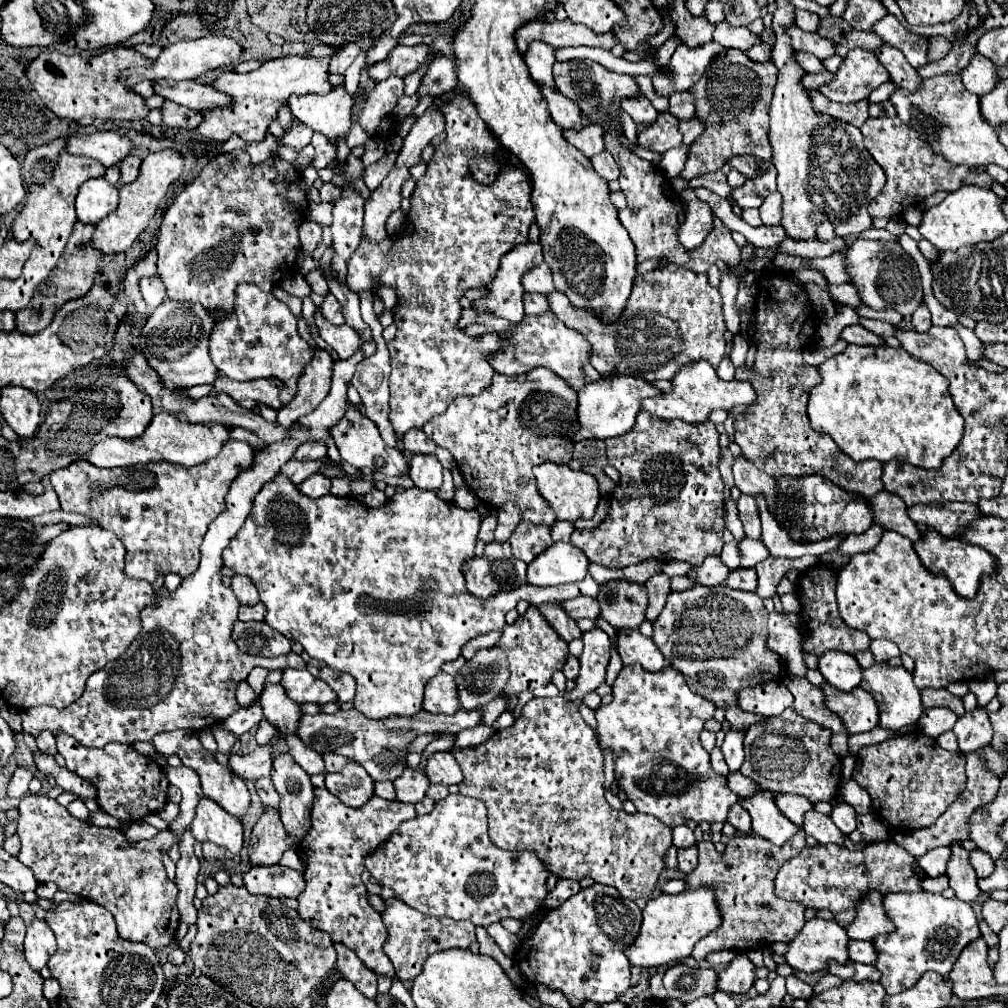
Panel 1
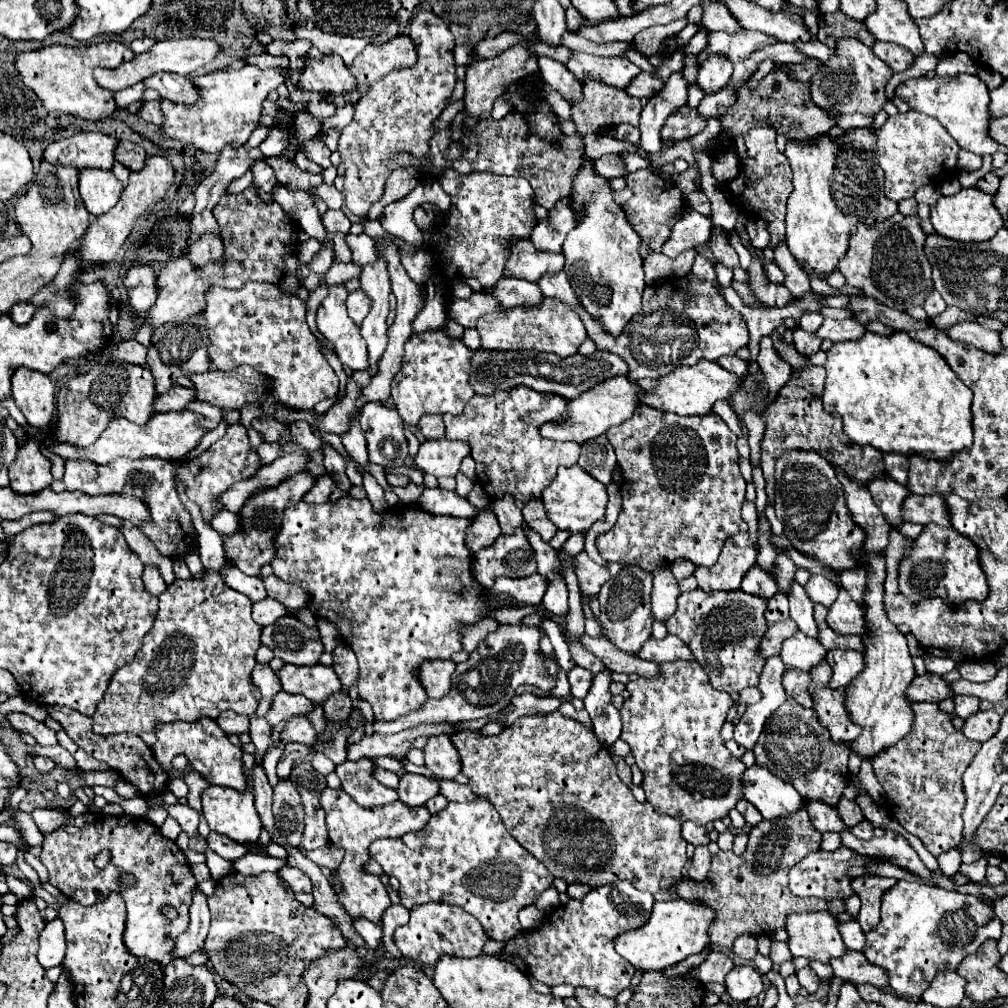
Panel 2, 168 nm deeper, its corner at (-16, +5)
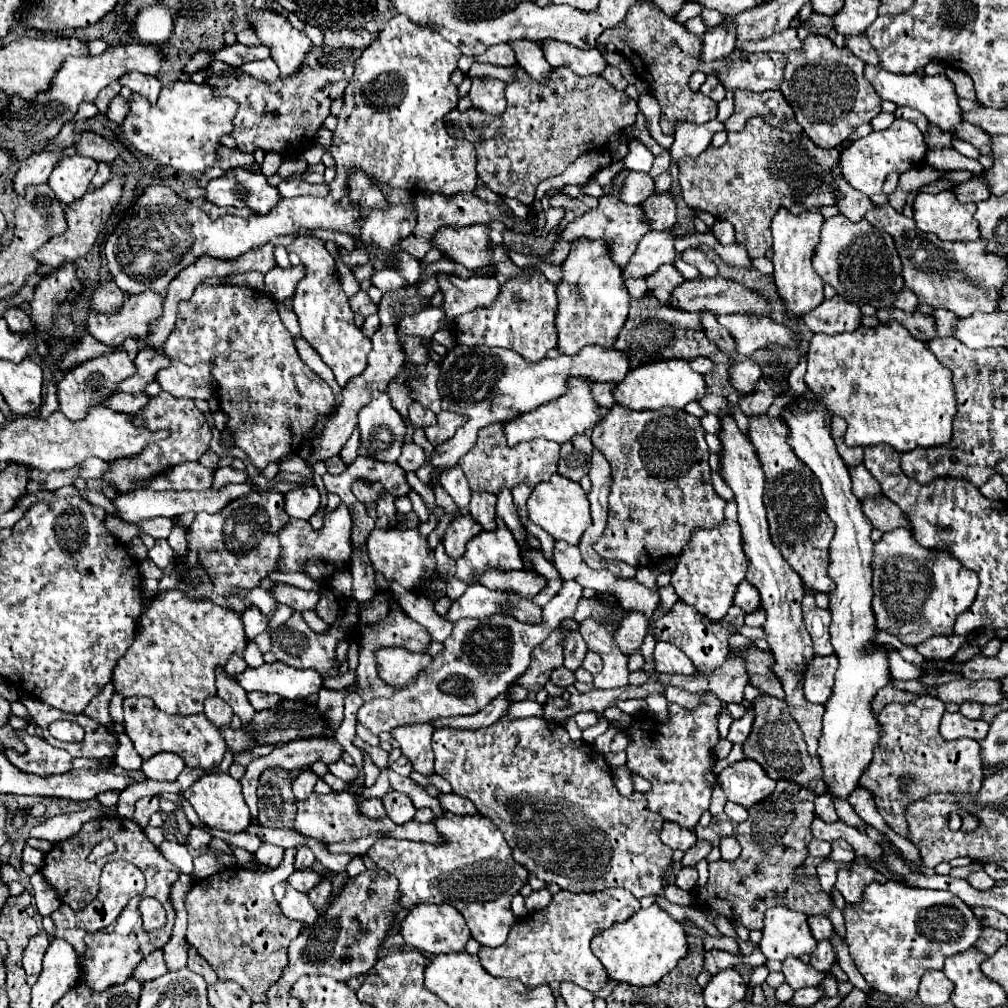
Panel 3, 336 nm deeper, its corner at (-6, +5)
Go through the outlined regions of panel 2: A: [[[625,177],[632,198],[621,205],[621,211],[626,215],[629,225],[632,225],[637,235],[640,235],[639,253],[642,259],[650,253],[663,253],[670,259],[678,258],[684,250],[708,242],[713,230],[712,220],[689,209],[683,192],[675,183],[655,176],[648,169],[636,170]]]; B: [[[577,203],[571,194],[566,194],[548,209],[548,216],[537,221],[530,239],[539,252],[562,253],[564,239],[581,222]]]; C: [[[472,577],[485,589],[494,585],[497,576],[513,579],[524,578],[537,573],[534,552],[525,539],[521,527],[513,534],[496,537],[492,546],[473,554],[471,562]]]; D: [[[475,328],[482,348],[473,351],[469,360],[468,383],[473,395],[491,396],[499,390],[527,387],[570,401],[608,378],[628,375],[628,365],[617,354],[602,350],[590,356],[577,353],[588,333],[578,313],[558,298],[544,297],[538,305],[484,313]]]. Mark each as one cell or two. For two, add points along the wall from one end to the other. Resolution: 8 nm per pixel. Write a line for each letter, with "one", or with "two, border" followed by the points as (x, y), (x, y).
A: two, border (688, 208), (671, 226), (668, 237), (661, 245), (662, 252)
B: one
C: one
D: two, border (482, 348), (505, 350), (530, 348), (538, 351), (553, 352), (561, 357), (576, 353)

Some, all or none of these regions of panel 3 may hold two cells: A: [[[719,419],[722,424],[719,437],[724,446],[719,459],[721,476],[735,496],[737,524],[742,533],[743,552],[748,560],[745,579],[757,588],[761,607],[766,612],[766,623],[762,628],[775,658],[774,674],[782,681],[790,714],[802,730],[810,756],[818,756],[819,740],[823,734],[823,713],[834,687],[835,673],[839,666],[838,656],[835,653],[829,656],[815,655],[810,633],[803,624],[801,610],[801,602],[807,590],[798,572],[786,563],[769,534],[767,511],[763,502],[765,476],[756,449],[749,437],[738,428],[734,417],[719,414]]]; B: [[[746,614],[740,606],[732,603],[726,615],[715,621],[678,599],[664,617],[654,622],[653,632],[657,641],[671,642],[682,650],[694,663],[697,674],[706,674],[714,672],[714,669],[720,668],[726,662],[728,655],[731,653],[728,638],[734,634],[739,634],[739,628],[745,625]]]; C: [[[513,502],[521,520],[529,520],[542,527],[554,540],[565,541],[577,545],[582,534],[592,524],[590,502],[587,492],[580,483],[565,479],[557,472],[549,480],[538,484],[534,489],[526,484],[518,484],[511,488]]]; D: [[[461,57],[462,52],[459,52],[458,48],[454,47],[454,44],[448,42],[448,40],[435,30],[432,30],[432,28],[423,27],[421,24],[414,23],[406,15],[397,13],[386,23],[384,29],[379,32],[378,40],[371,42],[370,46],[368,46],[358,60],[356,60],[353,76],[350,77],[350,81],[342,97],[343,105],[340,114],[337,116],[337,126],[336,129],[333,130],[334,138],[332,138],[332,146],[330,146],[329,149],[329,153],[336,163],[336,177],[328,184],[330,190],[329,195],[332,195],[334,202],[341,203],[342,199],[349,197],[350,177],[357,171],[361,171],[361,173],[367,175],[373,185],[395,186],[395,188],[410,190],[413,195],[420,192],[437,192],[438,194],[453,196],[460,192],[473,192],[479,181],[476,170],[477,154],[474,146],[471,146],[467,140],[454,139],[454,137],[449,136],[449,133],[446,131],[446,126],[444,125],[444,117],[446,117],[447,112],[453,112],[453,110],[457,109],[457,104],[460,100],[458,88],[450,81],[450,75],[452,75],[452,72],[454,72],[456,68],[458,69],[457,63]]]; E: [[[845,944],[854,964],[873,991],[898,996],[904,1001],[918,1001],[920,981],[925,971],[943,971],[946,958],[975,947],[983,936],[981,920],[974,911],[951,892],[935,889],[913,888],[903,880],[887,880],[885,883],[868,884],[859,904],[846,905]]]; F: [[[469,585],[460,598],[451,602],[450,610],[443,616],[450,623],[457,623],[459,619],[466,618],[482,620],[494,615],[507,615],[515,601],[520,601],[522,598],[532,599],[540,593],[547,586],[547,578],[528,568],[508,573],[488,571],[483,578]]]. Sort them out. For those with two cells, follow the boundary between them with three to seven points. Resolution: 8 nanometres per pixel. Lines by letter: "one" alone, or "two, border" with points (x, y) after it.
A: two, border (815, 655), (806, 666), (802, 677), (802, 694), (810, 702), (824, 705)
B: one
C: two, border (532, 489), (526, 500), (528, 519)
D: one
E: one
F: two, border (477, 581), (480, 581), (487, 587), (498, 590), (513, 590), (522, 597)

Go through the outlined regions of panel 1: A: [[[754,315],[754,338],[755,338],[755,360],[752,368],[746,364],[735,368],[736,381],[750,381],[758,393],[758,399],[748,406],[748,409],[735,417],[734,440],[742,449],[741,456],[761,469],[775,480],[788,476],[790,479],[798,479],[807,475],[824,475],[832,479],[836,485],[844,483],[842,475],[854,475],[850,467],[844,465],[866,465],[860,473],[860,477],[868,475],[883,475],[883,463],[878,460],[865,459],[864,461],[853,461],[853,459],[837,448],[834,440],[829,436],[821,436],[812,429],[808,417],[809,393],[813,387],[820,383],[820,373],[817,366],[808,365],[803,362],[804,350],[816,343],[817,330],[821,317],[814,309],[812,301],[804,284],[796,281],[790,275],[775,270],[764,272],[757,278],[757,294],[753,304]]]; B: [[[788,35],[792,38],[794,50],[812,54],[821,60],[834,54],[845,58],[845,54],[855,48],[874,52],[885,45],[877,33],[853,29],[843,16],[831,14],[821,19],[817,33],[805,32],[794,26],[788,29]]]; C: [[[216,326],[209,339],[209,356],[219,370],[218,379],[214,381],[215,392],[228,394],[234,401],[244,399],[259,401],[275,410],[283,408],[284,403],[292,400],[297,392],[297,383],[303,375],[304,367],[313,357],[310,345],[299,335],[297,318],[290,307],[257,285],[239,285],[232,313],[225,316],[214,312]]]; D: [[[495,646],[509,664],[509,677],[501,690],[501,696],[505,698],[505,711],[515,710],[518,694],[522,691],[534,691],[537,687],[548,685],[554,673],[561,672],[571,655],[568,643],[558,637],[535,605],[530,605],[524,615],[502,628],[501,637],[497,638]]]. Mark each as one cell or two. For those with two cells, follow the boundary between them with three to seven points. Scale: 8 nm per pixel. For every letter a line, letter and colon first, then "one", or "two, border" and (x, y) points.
A: one
B: two, border (817, 32), (822, 36), (830, 38), (835, 43), (836, 53)
C: two, border (220, 376), (241, 380), (274, 377), (282, 382), (281, 399), (284, 402)
D: one

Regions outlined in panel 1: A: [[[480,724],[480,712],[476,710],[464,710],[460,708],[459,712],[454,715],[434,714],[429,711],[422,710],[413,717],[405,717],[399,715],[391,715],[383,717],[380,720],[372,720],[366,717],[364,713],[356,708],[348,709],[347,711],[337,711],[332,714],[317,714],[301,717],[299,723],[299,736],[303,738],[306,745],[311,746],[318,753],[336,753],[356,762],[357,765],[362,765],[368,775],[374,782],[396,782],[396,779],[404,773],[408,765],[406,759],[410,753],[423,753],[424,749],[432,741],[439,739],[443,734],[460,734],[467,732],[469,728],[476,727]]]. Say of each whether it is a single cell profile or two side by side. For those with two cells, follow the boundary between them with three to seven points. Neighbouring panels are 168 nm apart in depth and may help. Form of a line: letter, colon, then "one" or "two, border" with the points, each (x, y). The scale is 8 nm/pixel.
A: two, border (442, 734), (437, 731), (423, 732), (407, 747), (410, 752)

